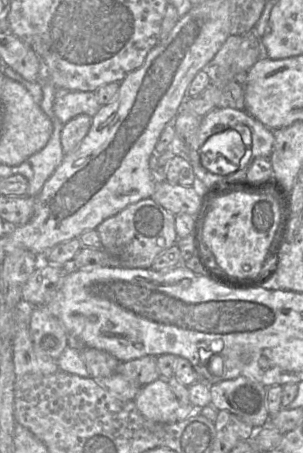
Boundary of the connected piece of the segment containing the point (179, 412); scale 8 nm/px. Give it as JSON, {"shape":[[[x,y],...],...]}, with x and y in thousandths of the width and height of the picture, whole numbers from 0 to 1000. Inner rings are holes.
{"shape":[[[525,832],[465,854],[442,881],[459,909],[498,929],[541,936],[581,934],[660,914],[667,901],[591,887],[551,839]]]}

